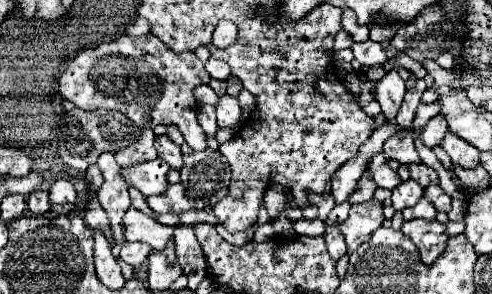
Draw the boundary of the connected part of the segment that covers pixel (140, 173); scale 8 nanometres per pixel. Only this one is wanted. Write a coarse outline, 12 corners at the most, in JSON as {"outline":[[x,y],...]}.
{"outline":[[156,158],[120,168],[128,186],[162,194],[168,164]]}

